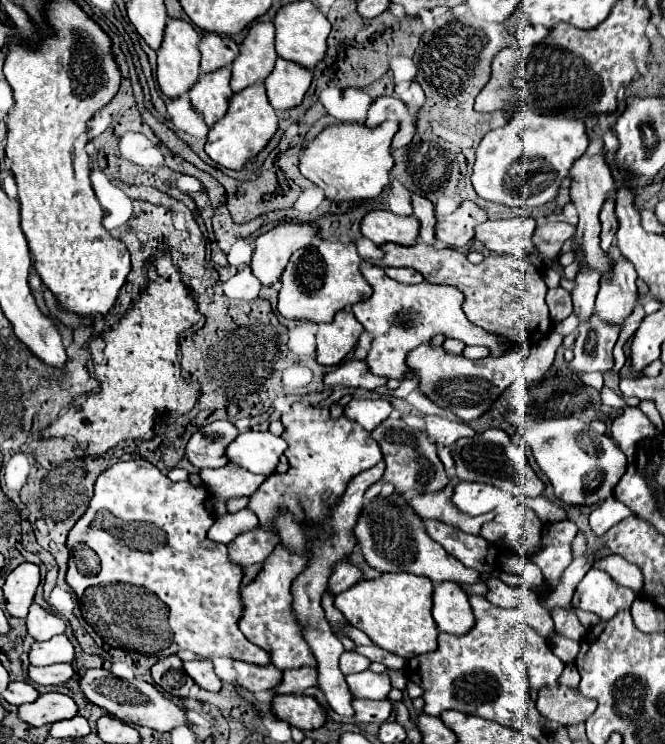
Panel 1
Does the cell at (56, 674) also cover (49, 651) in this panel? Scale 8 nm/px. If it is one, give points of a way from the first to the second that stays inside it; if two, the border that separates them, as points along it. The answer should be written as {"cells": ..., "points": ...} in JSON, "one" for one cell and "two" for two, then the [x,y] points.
{"cells":"two","points":[[30,664],[34,666],[45,666],[52,664],[72,663]]}

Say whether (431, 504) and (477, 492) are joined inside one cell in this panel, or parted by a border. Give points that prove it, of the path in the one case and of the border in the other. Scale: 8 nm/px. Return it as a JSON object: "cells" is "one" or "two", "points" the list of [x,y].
{"cells":"two","points":[[460,482],[452,488],[450,504],[458,512],[465,515]]}

